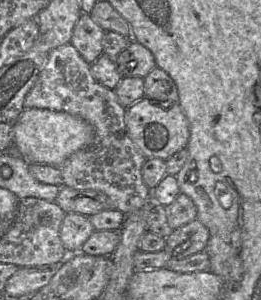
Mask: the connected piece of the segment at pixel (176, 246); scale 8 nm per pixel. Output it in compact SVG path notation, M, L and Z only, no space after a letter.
M195 219L176 230L166 237L164 250L173 258L185 258L192 254L203 251L209 241L208 228Z

